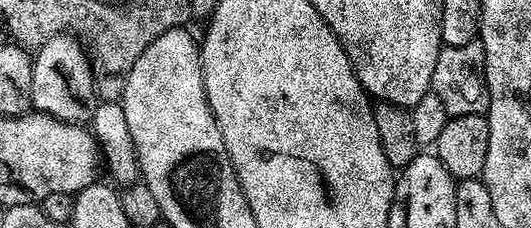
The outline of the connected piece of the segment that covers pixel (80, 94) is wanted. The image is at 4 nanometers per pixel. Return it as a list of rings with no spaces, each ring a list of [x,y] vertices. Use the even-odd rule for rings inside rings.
[[[57,35],[49,38],[33,58],[33,71],[27,80],[27,98],[34,111],[47,114],[59,122],[92,123],[99,99],[93,82],[91,60],[82,45],[72,37]]]

